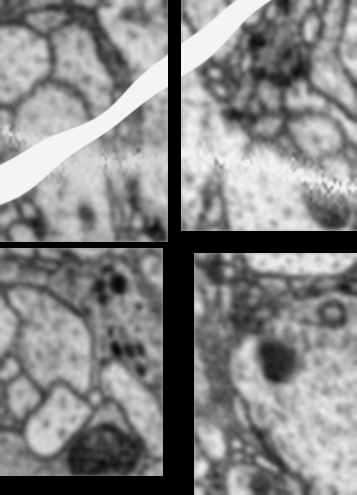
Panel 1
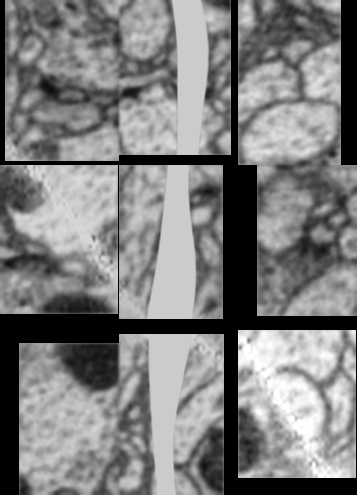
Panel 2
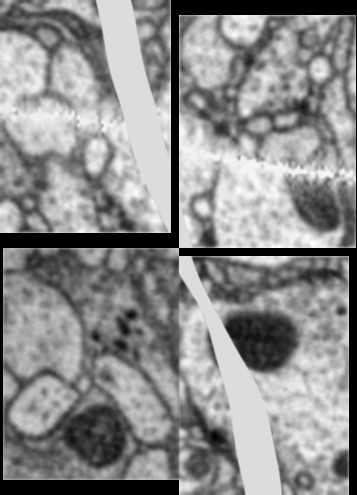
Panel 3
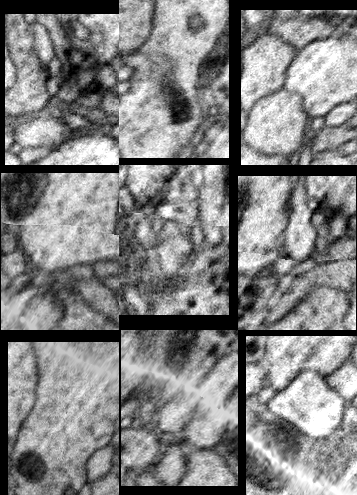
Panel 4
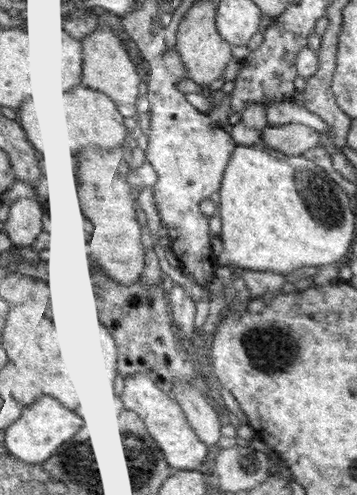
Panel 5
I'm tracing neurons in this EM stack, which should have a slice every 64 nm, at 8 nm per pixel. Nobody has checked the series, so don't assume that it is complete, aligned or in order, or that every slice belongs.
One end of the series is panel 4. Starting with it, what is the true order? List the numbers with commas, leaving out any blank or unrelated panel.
4, 1, 5, 3, 2

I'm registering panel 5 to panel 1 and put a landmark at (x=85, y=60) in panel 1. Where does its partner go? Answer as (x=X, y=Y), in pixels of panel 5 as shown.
(x=113, y=61)

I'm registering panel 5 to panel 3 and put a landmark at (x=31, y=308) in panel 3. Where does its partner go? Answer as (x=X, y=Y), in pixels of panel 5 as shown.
(x=35, y=311)

